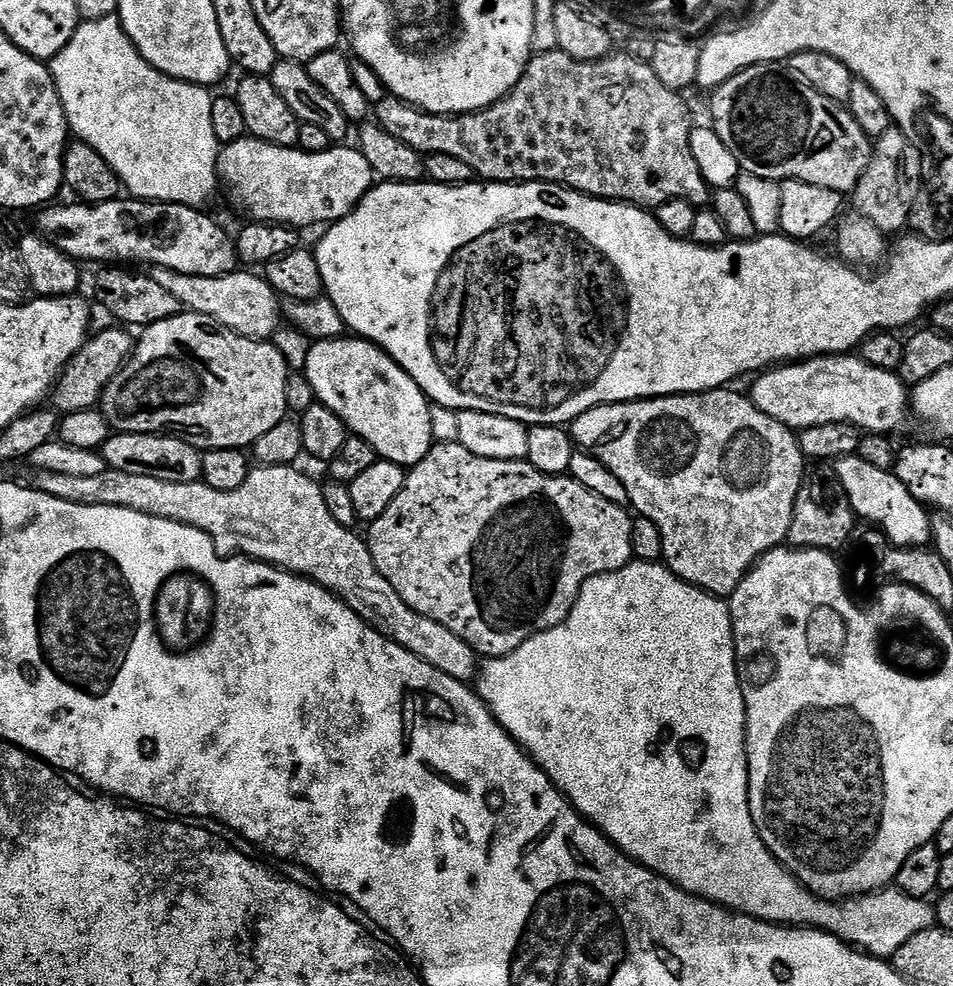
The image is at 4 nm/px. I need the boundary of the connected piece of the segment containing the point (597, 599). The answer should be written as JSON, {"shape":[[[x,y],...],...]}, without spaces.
{"shape":[[[636,560],[628,564],[625,568],[619,568],[613,572],[603,572],[594,578],[590,578],[582,586],[580,596],[574,602],[574,606],[570,610],[570,614],[561,624],[554,626],[545,632],[534,634],[526,642],[522,642],[522,646],[518,646],[518,650],[514,650],[505,656],[497,656],[489,659],[488,664],[479,669],[478,679],[475,681],[474,688],[481,700],[492,710],[492,716],[501,726],[512,735],[512,739],[528,753],[535,764],[543,770],[548,777],[554,782],[554,786],[563,796],[568,799],[573,808],[595,828],[599,828],[604,833],[604,837],[610,843],[616,845],[620,851],[625,852],[630,860],[637,860],[642,866],[646,866],[652,872],[657,872],[662,878],[666,878],[672,884],[677,884],[684,892],[689,892],[692,896],[701,896],[704,900],[711,900],[713,904],[718,904],[722,908],[729,909],[734,912],[741,913],[746,916],[752,916],[756,920],[764,920],[768,924],[779,924],[781,926],[803,926],[806,928],[819,928],[822,932],[829,932],[831,936],[836,936],[843,940],[845,944],[851,944],[853,948],[877,958],[891,958],[893,954],[905,942],[910,942],[910,938],[914,938],[914,934],[922,934],[922,930],[933,927],[936,924],[936,909],[927,899],[919,900],[910,894],[899,890],[881,890],[878,892],[867,892],[865,896],[853,896],[843,902],[834,900],[824,900],[821,896],[816,896],[800,883],[788,869],[783,868],[775,858],[770,854],[768,847],[762,842],[762,838],[758,834],[758,830],[754,826],[754,818],[750,814],[750,802],[748,801],[748,744],[744,740],[744,727],[746,726],[746,702],[742,694],[742,686],[738,678],[738,670],[736,669],[736,643],[734,642],[734,634],[732,633],[732,610],[731,607],[721,597],[711,596],[709,592],[703,592],[701,588],[695,588],[693,584],[687,584],[684,580],[678,579],[672,571],[660,562],[649,562],[646,560]]]}

